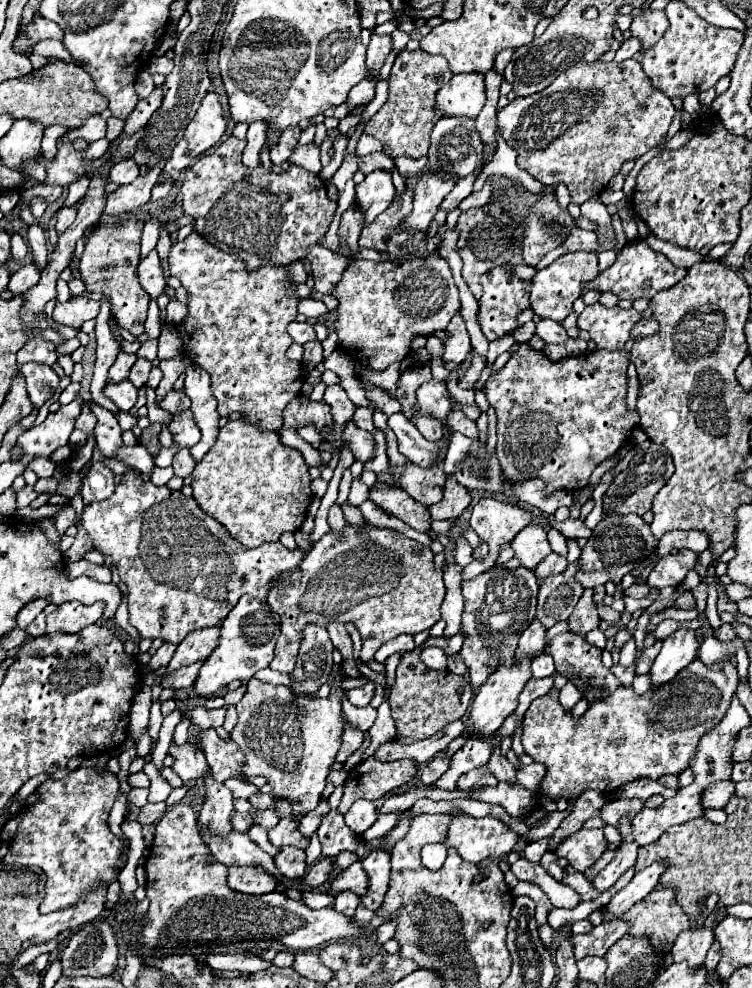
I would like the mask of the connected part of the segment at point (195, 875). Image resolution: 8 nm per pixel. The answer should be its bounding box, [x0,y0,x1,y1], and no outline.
[138,804,366,954]

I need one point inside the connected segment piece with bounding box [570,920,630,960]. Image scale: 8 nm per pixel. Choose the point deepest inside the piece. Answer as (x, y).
(596, 942)

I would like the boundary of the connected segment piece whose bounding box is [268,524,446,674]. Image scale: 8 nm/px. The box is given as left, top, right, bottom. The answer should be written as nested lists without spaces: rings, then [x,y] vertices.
[[[348,524],[340,538],[332,536],[332,534],[324,534],[324,538],[320,538],[312,546],[312,550],[306,554],[306,558],[300,564],[300,570],[296,574],[290,574],[288,578],[280,578],[280,582],[276,582],[276,586],[272,588],[272,594],[268,596],[268,604],[274,612],[280,614],[282,634],[276,644],[276,656],[270,664],[272,670],[282,672],[282,674],[290,674],[294,670],[302,630],[308,622],[316,622],[322,626],[326,626],[332,620],[354,622],[356,628],[360,630],[362,642],[364,642],[360,658],[362,658],[362,662],[370,662],[374,658],[376,650],[384,642],[396,638],[398,634],[404,634],[404,632],[418,634],[422,630],[428,630],[441,619],[440,607],[446,588],[444,588],[442,569],[434,566],[432,550],[428,546],[418,544],[416,540],[406,538],[404,534],[400,534],[396,530],[374,528],[368,524],[366,532],[368,532],[368,540],[362,540],[356,536],[356,528]]]

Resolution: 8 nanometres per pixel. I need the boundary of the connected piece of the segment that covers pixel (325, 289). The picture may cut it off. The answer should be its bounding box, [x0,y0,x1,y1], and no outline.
[306,246,348,294]

